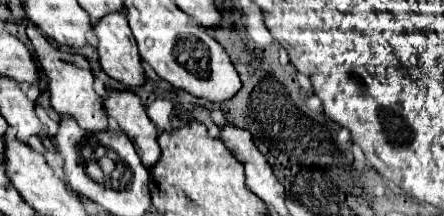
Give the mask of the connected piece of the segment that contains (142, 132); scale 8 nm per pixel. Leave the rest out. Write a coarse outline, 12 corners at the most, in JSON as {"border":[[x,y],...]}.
{"border":[[107,90],[103,108],[143,164],[161,154],[159,130],[131,90]]}

